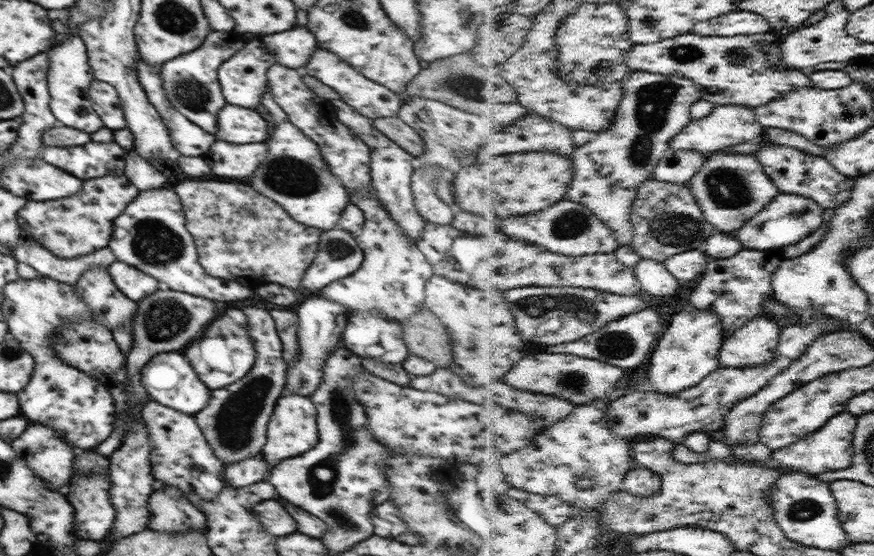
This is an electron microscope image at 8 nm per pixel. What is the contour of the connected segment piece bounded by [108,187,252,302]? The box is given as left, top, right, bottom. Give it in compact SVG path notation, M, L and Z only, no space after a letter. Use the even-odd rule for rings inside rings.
M172 187L139 191L123 213L115 218L108 247L118 261L153 276L162 287L170 290L191 293L216 302L248 298L252 294L248 286L242 286L239 281L212 278L202 268L195 240L185 227L185 222L180 197L176 196Z

